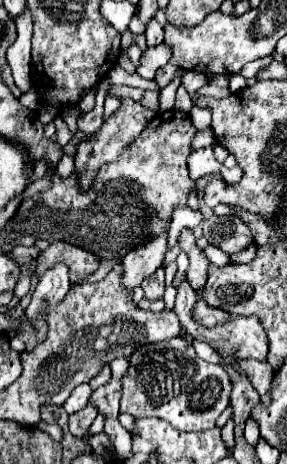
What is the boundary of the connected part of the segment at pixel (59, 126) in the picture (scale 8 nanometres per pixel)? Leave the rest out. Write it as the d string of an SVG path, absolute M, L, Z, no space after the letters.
M58 114L58 116L54 118L54 126L56 126L56 138L58 138L58 142L60 142L62 146L66 146L66 144L70 142L70 138L72 138L72 132L68 130L66 122L62 120L62 114Z

